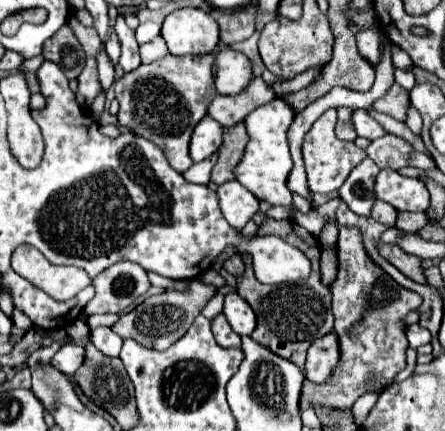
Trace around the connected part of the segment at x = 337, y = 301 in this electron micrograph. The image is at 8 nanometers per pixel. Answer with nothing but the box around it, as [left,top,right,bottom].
[300,226,422,412]

